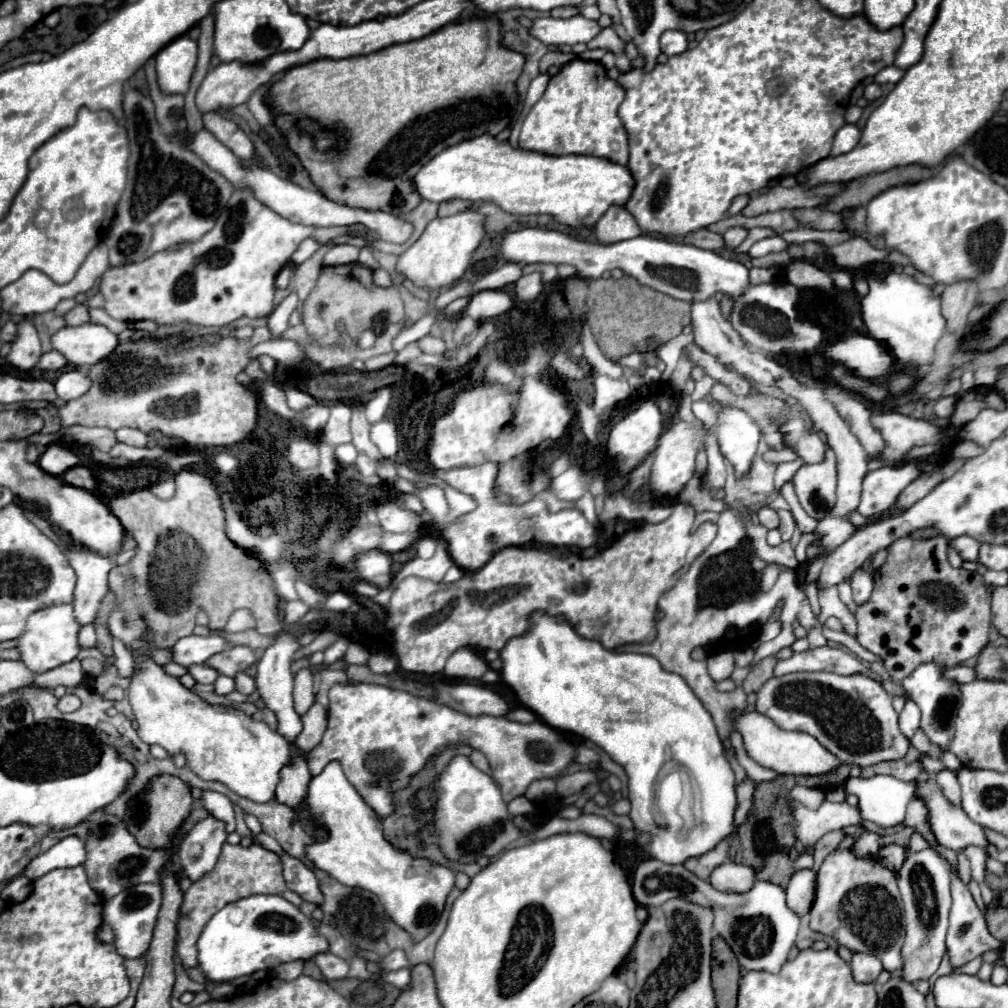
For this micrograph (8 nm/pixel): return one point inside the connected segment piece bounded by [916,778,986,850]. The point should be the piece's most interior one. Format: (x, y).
(952, 828)

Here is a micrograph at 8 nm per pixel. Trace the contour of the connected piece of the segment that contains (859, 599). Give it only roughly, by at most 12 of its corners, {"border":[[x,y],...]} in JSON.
{"border":[[862,568],[850,578],[856,606],[866,604],[874,590],[874,580]]}

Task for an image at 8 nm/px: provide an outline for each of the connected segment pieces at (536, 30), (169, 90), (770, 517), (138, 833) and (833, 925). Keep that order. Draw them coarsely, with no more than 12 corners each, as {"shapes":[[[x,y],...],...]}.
{"shapes":[[[536,18],[528,34],[546,46],[590,42],[598,22]],[[180,36],[156,54],[164,94],[184,94],[198,44]],[[772,508],[758,512],[760,524],[768,530],[778,528],[778,514]],[[154,776],[124,824],[146,848],[168,848],[190,814],[190,786]],[[850,848],[818,870],[812,930],[904,966],[896,872]]]}

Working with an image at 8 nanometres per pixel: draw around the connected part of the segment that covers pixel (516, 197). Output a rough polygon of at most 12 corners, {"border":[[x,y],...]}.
{"border":[[476,136],[414,176],[424,200],[590,228],[634,178]]}

